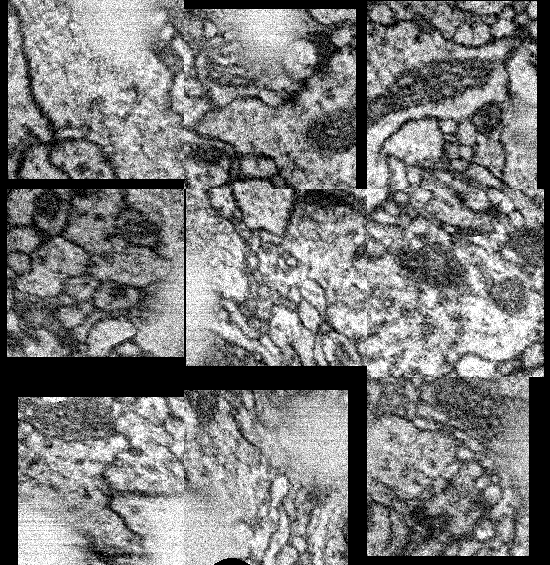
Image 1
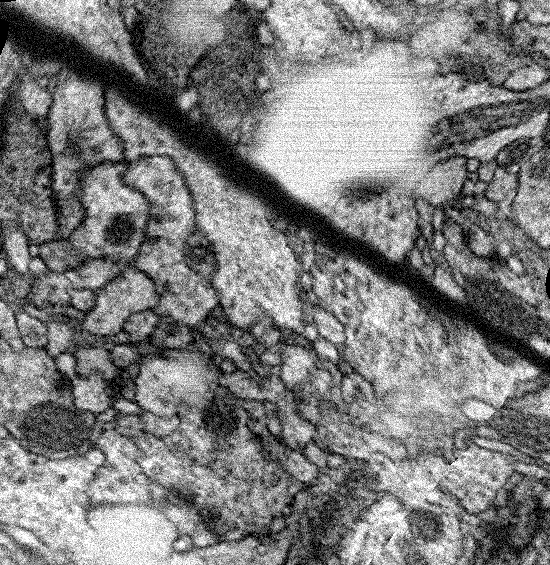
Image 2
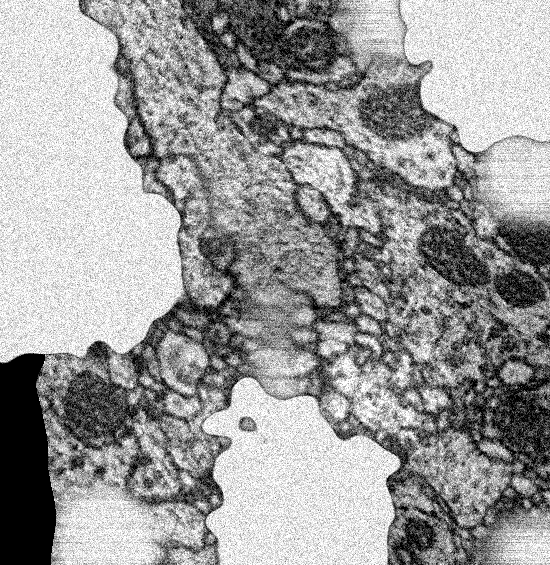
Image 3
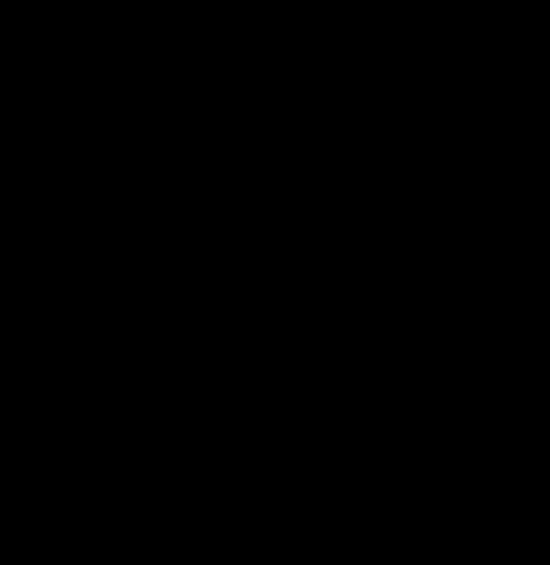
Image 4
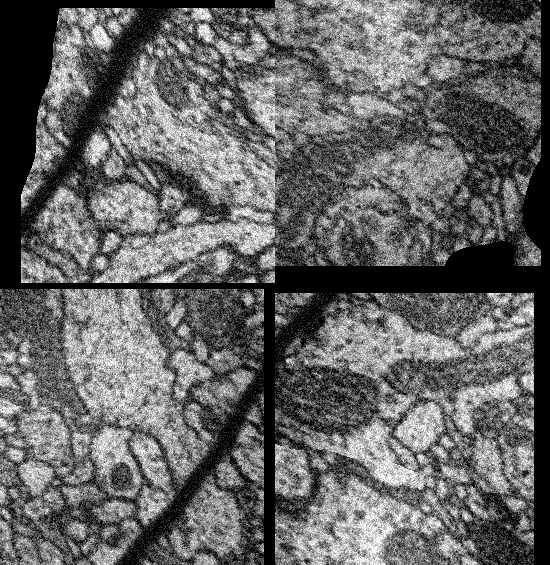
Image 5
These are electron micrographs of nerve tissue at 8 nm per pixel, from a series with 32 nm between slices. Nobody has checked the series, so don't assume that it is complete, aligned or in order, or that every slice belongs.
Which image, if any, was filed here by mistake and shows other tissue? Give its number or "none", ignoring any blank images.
none

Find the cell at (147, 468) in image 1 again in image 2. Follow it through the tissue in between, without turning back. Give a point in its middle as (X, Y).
(120, 482)

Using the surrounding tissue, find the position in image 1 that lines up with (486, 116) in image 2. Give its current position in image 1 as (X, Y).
(447, 74)

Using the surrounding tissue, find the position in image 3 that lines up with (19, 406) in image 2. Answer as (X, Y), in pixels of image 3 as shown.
(61, 374)

